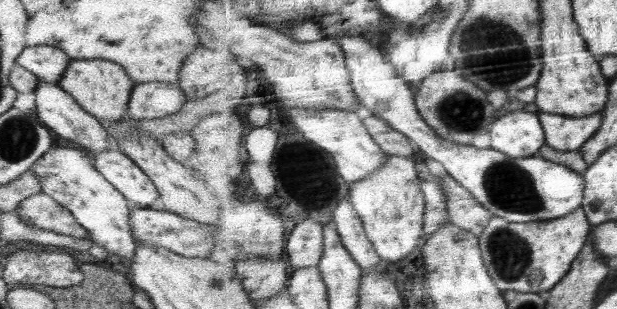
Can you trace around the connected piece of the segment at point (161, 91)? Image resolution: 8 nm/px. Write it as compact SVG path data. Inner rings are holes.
M135 83L128 102L128 117L147 122L163 118L181 110L186 96L177 84Z

